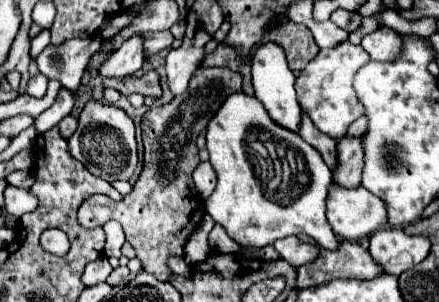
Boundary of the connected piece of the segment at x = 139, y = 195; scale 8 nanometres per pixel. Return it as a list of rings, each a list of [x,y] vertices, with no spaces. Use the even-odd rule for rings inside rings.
[[[200,67],[190,79],[186,93],[174,97],[168,105],[152,107],[142,117],[142,141],[144,141],[144,169],[132,187],[132,193],[124,201],[110,201],[110,197],[94,195],[78,209],[78,223],[86,229],[94,229],[114,219],[122,225],[126,241],[134,247],[136,259],[142,263],[142,271],[168,281],[172,271],[168,267],[170,255],[184,255],[184,245],[204,219],[204,201],[194,187],[192,171],[200,163],[196,139],[206,129],[208,121],[216,115],[228,95],[242,89],[238,73],[226,67]]]

